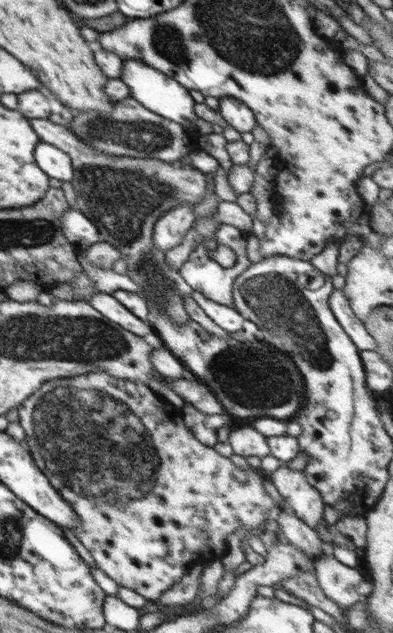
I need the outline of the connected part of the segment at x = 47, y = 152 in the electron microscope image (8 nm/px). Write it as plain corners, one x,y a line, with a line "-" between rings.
40,141
35,147
34,159
37,166
51,178
71,182
74,166
71,157
60,148

